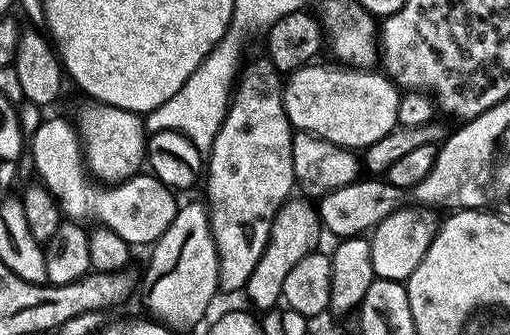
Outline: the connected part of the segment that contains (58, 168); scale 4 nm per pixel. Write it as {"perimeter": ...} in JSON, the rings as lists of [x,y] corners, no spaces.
{"perimeter":[[[47,120],[32,136],[29,136],[29,152],[31,148],[31,156],[35,159],[35,166],[42,176],[40,179],[50,189],[51,195],[55,197],[58,207],[68,217],[83,218],[79,216],[88,216],[89,219],[95,220],[91,222],[98,222],[104,227],[113,229],[117,234],[121,234],[121,238],[128,246],[135,246],[135,244],[146,244],[147,246],[159,240],[169,230],[170,224],[180,210],[180,201],[175,201],[175,197],[177,197],[176,193],[152,174],[146,174],[146,176],[143,176],[144,174],[136,174],[130,180],[110,187],[113,189],[109,192],[101,192],[89,188],[83,182],[85,172],[81,167],[81,148],[76,143],[76,140],[76,129],[72,125],[70,128],[63,120]]]}

